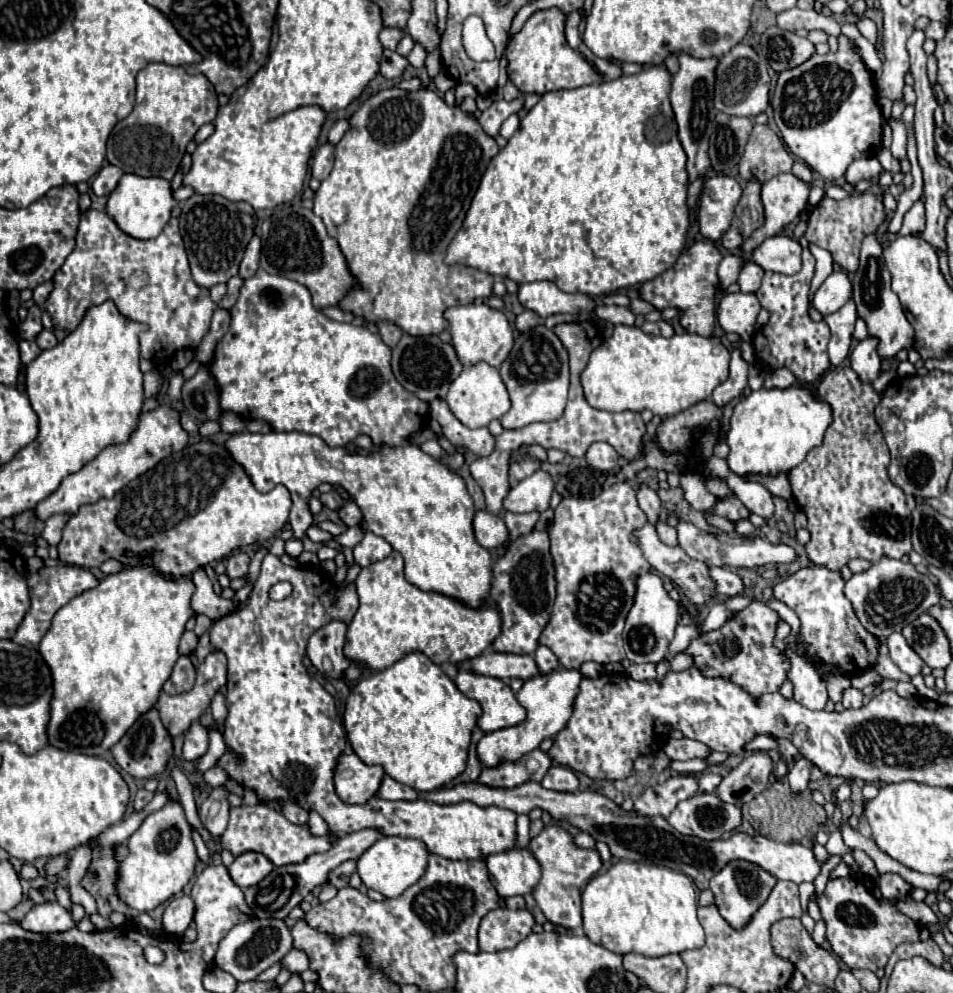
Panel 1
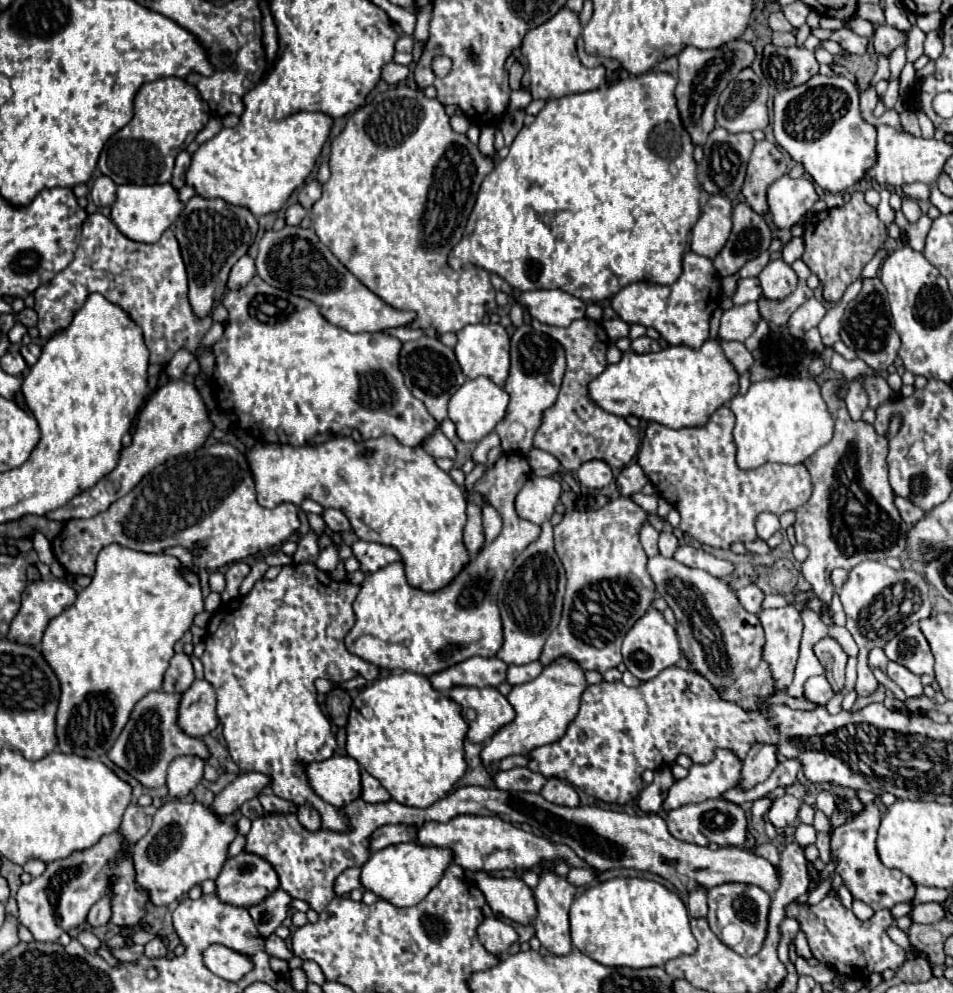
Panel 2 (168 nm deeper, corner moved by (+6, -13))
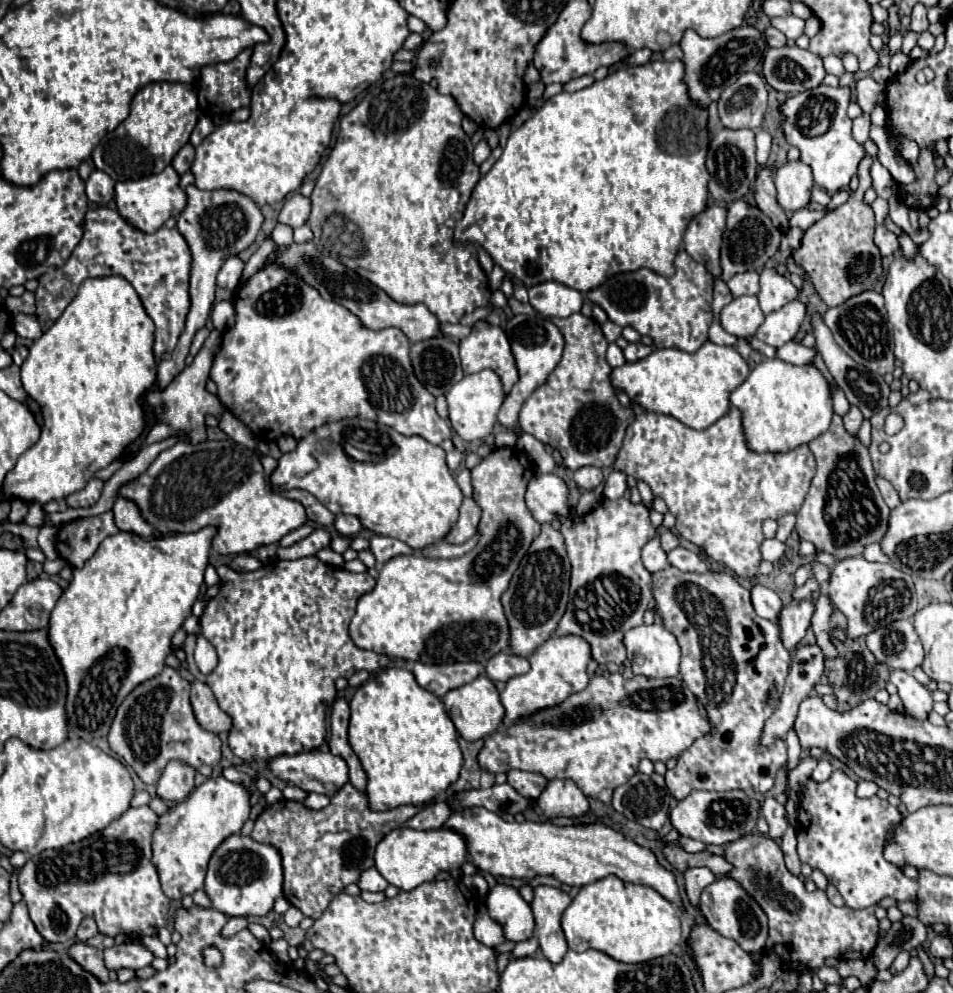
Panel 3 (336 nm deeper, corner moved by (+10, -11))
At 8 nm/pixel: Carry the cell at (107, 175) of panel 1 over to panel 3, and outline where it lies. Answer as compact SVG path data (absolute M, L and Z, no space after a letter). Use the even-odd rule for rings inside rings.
M93 171L85 185L89 201L97 205L107 205L113 199L113 187L115 187L115 181L103 171Z

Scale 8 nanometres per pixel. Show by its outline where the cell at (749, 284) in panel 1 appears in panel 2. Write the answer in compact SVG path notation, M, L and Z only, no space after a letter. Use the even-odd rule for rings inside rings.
M747 277L737 281L737 289L733 293L733 303L743 305L749 301L757 301L761 297L761 285L757 277Z

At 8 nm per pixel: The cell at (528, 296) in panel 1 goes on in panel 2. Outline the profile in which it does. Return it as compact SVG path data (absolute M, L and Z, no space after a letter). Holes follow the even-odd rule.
M539 289L527 291L519 299L521 307L529 311L531 317L547 325L569 327L575 319L585 317L585 301L573 297L561 289Z

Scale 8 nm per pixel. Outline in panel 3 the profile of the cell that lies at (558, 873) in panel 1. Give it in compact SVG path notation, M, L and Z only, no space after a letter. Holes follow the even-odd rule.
M539 885L535 887L533 897L533 915L535 915L535 935L539 939L543 955L551 963L559 963L567 953L567 941L561 929L561 913L571 903L571 897L563 889Z

